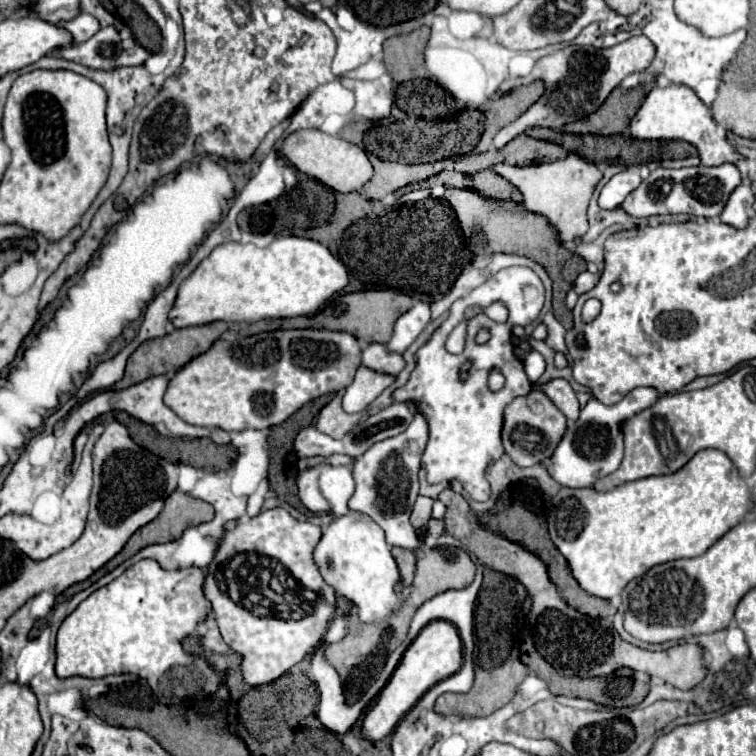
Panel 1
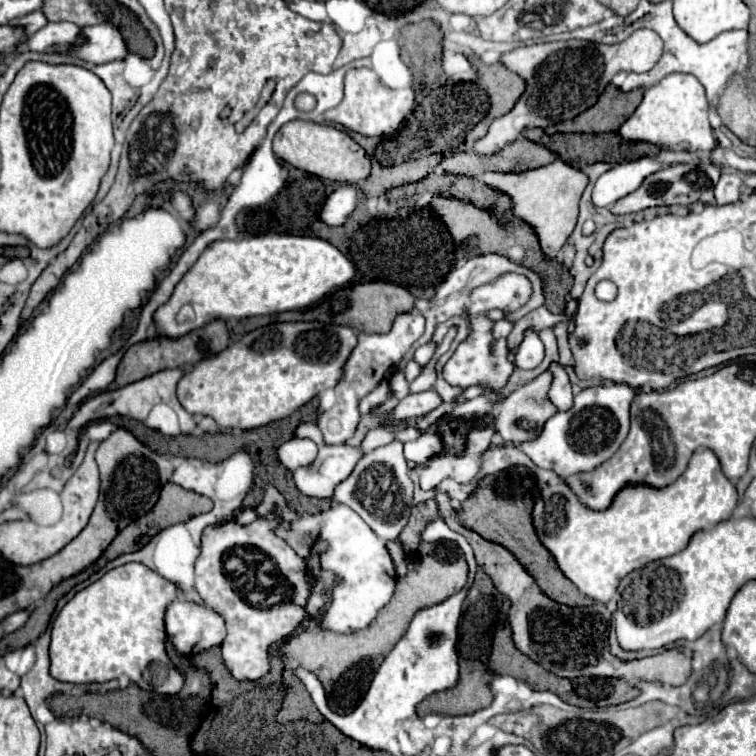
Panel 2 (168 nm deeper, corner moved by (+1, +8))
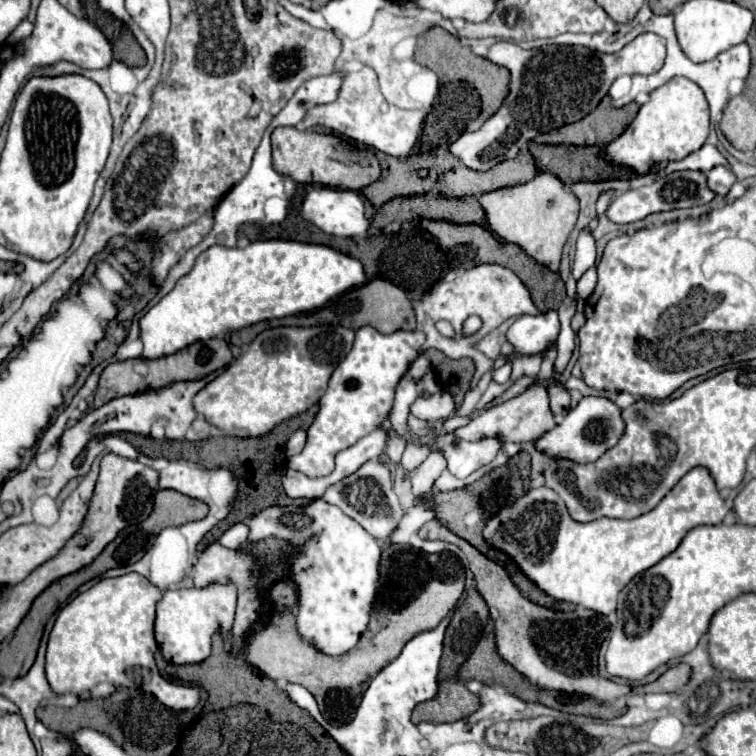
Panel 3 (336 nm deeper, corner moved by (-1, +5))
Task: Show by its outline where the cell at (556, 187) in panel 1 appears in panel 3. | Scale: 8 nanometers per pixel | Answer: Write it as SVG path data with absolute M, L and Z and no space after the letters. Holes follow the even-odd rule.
M538 173L524 185L482 193L478 201L486 211L489 228L494 234L507 243L520 245L530 257L546 265L550 271L558 271L564 243L578 219L578 201L554 173Z

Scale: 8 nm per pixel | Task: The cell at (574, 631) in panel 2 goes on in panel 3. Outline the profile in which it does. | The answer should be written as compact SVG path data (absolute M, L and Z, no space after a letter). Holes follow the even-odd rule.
M432 519L426 525L422 525L420 535L410 537L410 545L424 553L454 553L460 557L466 573L464 553L470 561L470 569L474 573L478 593L484 593L484 601L488 603L490 617L496 621L496 645L498 653L504 661L514 665L524 677L530 679L530 683L542 687L542 689L558 689L568 693L584 693L590 695L602 703L614 703L618 697L626 693L672 693L684 687L690 679L690 665L678 663L670 667L666 673L662 673L654 683L642 685L642 687L630 687L622 685L610 679L600 677L598 673L598 649L604 641L604 623L602 619L588 611L588 609L576 609L570 613L558 613L552 609L546 609L542 605L536 605L528 601L520 589L512 583L508 573L502 565L482 555L474 545L464 541L462 537L454 535L440 519ZM424 537L424 539L422 539ZM428 539L442 539L442 541L428 541ZM450 541L450 543L446 543ZM456 543L456 545L454 545ZM464 551L464 553L462 553ZM496 615L496 617L494 617Z

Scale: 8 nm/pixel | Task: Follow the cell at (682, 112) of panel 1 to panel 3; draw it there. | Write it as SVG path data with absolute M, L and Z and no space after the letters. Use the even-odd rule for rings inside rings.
M674 77L650 93L650 99L640 107L628 129L604 147L604 155L612 163L632 167L636 173L648 173L654 163L680 161L698 151L708 137L708 101L704 91L686 77Z

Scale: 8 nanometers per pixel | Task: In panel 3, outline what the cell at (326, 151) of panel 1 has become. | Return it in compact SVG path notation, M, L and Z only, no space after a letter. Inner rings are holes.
M278 127L272 133L272 159L274 169L290 175L296 183L318 183L338 189L360 191L380 177L380 163L370 149L358 149L338 135L316 131L300 131L296 127Z

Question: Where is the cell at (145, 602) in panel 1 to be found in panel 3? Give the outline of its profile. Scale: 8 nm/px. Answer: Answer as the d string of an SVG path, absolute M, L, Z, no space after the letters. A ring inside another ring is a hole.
M126 573L112 579L102 579L88 591L72 599L56 617L56 623L50 633L48 651L46 651L46 677L50 687L56 693L86 693L102 681L110 681L122 687L140 687L146 693L158 697L164 705L178 705L178 711L192 709L198 703L198 687L194 685L172 685L166 681L154 661L154 651L158 649L154 639L154 619L156 619L156 601L160 601L162 591L152 585L140 573Z

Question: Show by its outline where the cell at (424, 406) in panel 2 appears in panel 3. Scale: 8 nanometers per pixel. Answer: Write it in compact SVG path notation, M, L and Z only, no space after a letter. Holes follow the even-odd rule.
M438 391L428 397L420 395L410 407L410 413L424 421L440 421L440 419L446 419L448 415L452 415L454 411L456 411L456 405L448 391Z

